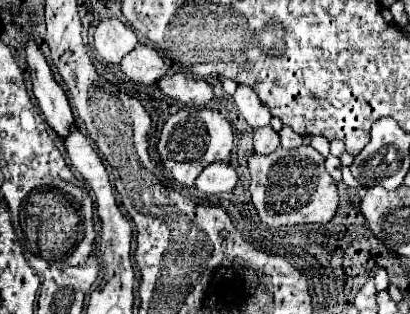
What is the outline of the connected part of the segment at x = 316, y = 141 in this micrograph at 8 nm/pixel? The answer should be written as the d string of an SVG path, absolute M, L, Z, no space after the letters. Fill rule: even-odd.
M314 135L314 137L310 139L310 145L312 145L322 157L328 157L328 155L330 155L330 141L328 141L326 137L322 137L322 135Z

